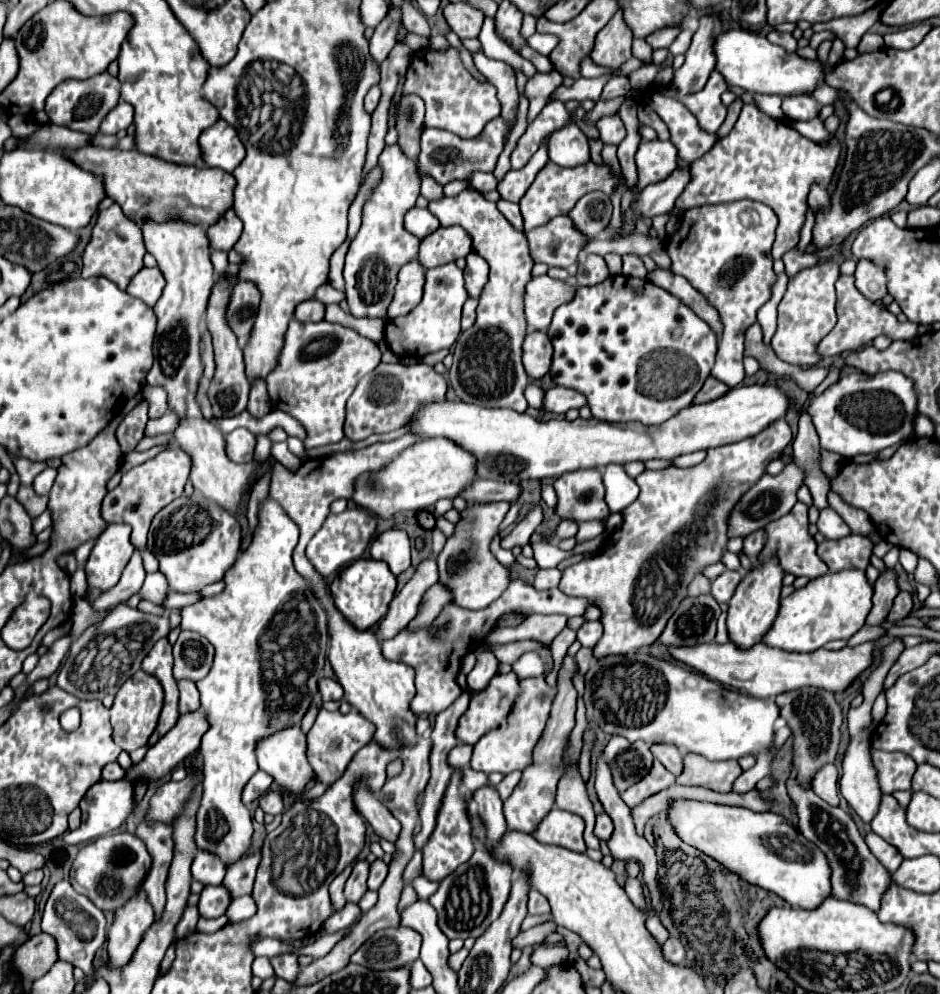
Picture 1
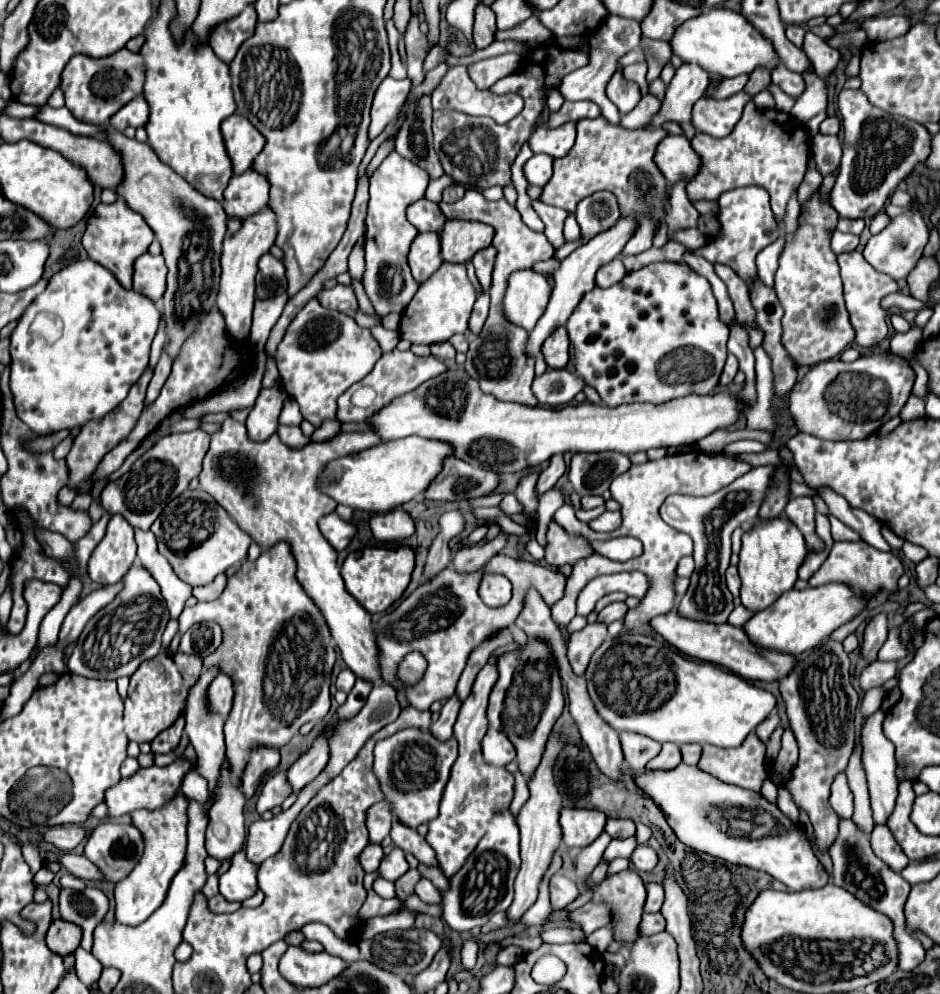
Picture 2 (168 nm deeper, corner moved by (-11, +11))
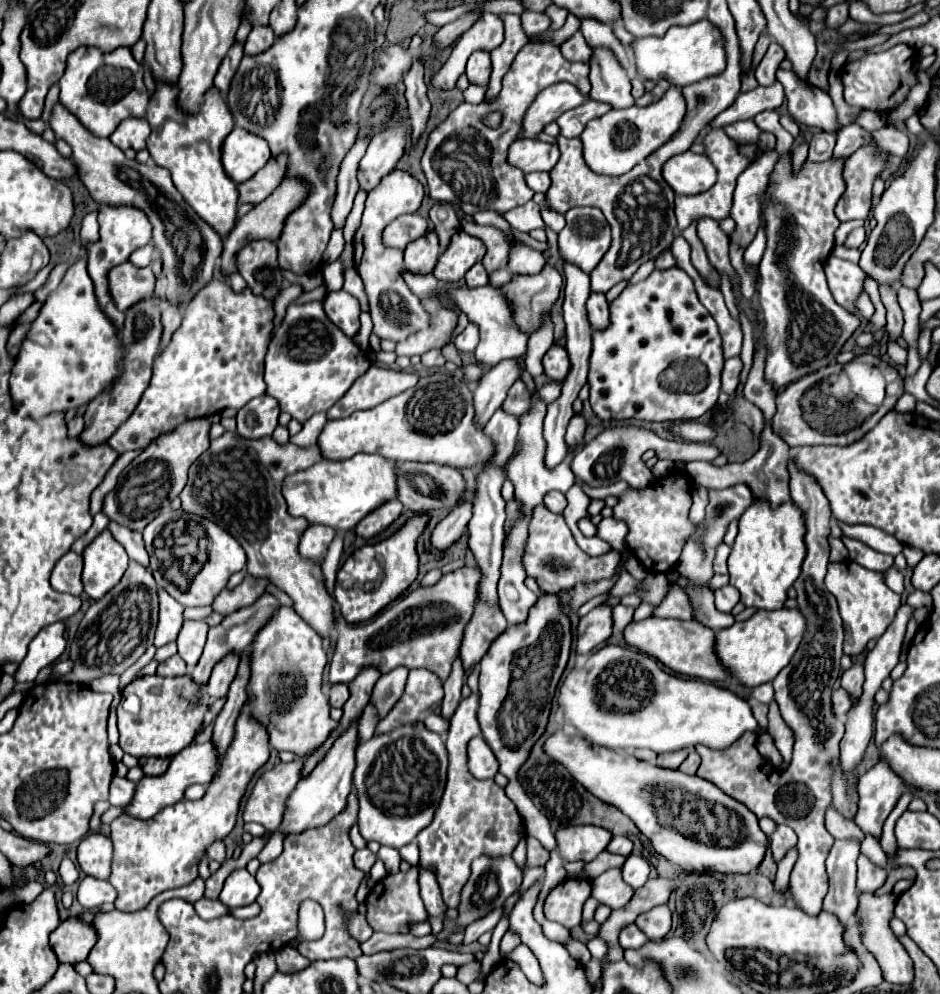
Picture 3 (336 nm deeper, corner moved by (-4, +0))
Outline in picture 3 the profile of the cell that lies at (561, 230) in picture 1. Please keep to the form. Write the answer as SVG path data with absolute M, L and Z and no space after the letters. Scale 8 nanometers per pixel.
M528 202L520 208L514 208L510 212L504 214L504 218L508 220L508 224L520 232L530 232L536 228L546 228L542 216L540 216L540 206L536 202Z

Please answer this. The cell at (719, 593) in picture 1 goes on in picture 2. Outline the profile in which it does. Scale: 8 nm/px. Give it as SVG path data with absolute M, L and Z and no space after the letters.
M729 567L725 577L727 577L727 587L729 587L729 591L733 593L733 597L737 597L737 595L739 595L739 589L741 589L741 581L739 581L737 569L735 569L735 567Z

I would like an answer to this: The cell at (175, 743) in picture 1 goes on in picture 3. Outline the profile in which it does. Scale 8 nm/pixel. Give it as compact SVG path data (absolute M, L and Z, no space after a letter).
M230 654L214 666L210 682L208 682L208 690L212 692L212 698L226 698L228 696L228 688L230 688L232 680L236 678L238 662L240 662L240 656Z

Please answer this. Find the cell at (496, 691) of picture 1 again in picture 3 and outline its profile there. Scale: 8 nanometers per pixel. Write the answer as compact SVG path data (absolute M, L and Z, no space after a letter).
M540 596L536 606L530 610L528 620L518 626L510 626L500 638L496 638L486 652L486 656L480 660L480 708L478 708L478 722L484 734L484 740L496 754L500 762L500 772L508 778L506 794L510 800L516 804L528 836L538 838L544 848L550 852L550 860L546 864L546 874L544 874L544 886L540 892L538 901L534 908L534 918L544 928L546 938L560 942L574 960L580 964L590 962L590 952L588 948L576 940L568 928L562 924L550 922L544 918L543 906L548 892L560 884L560 880L566 878L564 870L564 860L560 858L556 850L556 840L554 832L550 830L548 818L540 814L540 810L532 804L528 794L524 792L524 786L518 780L518 770L524 760L528 760L528 752L532 752L532 744L538 742L538 738L544 734L548 718L550 718L550 708L552 708L552 696L556 690L556 684L566 668L568 656L570 656L570 620L568 614L562 610L558 604L556 596Z

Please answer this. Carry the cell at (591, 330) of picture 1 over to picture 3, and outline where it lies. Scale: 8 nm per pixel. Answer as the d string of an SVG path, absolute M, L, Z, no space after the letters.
M676 266L668 270L654 270L638 284L626 286L610 304L608 328L592 332L588 372L590 406L600 420L696 420L718 400L722 366L724 356L718 326L710 312L700 304L692 278Z

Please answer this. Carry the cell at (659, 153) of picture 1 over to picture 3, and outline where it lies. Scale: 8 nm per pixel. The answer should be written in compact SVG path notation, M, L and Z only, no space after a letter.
M682 152L662 168L662 176L676 194L692 196L706 192L716 182L716 168L704 154Z

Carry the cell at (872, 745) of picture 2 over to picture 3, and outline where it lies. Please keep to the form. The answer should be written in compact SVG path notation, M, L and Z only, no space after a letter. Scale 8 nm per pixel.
M864 836L864 842L862 842L862 854L866 854L874 864L886 868L886 854L880 846L880 840L876 840L876 836Z

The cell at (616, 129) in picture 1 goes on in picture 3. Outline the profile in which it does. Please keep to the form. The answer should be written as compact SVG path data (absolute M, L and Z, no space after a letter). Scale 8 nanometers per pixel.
M594 48L590 62L590 98L600 100L608 106L630 108L634 104L632 84L626 70L618 64L616 56L606 48Z

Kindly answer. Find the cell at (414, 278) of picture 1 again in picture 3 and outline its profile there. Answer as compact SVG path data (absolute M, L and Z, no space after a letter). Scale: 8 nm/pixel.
M428 232L426 236L406 246L404 268L408 268L408 272L434 272L438 256L440 256L440 246L436 232Z

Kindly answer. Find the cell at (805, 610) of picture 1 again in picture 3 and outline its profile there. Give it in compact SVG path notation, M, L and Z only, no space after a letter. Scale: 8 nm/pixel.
M798 608L758 610L746 622L736 622L730 628L716 632L716 654L740 684L754 688L774 680L776 674L790 664L804 638L804 628L804 616L800 616Z

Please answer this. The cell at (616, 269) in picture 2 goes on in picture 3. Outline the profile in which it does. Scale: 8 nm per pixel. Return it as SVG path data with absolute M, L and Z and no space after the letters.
M590 292L588 298L588 320L594 330L602 330L608 326L608 300L602 292Z

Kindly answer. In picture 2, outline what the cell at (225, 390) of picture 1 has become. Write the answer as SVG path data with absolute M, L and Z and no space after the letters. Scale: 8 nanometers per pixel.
M267 205L263 211L249 215L243 219L241 229L237 233L227 233L223 241L223 255L221 255L221 289L217 295L217 307L221 309L227 331L233 341L247 341L249 329L251 329L251 313L253 313L253 301L255 301L255 273L259 257L267 253L277 237L277 219L275 211Z

